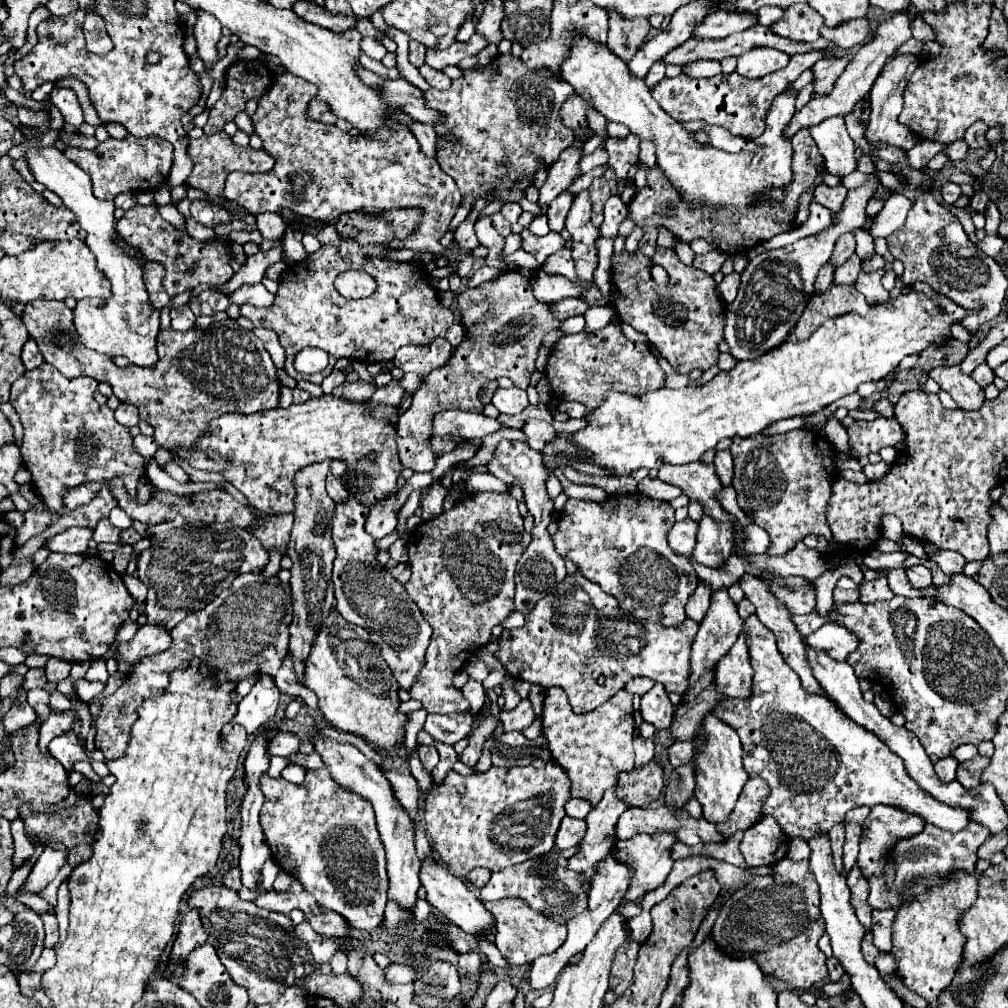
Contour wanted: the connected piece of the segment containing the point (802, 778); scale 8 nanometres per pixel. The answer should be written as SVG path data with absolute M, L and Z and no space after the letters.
M751 615L751 617L745 621L745 627L749 629L751 663L753 663L753 669L755 669L755 675L753 675L753 693L751 693L749 697L745 697L745 699L723 699L723 701L713 709L713 713L715 713L715 717L719 717L723 723L727 723L729 727L733 727L733 729L737 731L737 735L741 737L741 743L743 743L743 765L745 765L745 769L749 771L749 777L761 777L763 781L767 781L767 785L769 785L769 789L771 789L771 793L769 793L769 797L763 801L761 809L763 809L765 815L771 815L771 817L777 819L777 823L781 825L781 829L783 829L783 833L785 833L787 837L791 837L791 839L793 839L793 837L801 837L801 839L809 841L809 839L817 837L819 833L827 833L827 831L831 831L835 825L843 823L843 817L845 817L845 813L847 813L849 809L855 809L855 807L861 807L861 805L875 807L875 805L879 805L879 803L883 803L883 805L897 805L897 807L905 809L907 813L917 813L917 815L921 815L927 823L933 823L933 825L937 825L937 827L941 827L941 829L945 829L945 831L951 831L951 833L963 829L963 827L969 823L969 813L967 813L965 809L947 807L945 803L939 803L939 801L933 799L927 791L923 791L923 789L909 777L909 773L907 773L903 761L901 761L895 753L891 753L889 747L887 747L877 735L873 735L871 731L867 731L867 729L863 729L861 725L857 725L855 721L851 721L851 717L847 717L841 709L837 709L837 705L835 705L831 699L827 699L827 697L823 697L823 695L817 695L817 693L809 693L809 691L801 685L801 679L797 677L797 673L783 661L783 655L781 655L779 649L777 649L777 639L775 639L775 635L771 633L771 629L767 629L755 615Z

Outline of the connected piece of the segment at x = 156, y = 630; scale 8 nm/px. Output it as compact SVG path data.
M145 623L135 633L135 637L131 641L127 641L125 645L119 647L117 657L127 659L129 661L129 671L131 671L135 661L139 661L143 657L149 657L149 655L155 655L155 653L161 653L169 645L171 645L171 635L169 635L165 625L161 625L161 623L155 623L155 625Z

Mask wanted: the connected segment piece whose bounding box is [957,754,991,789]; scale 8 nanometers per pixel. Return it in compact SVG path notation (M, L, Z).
M977 754L973 759L961 763L959 769L957 769L957 781L959 781L963 787L967 787L967 789L971 789L971 787L975 787L975 785L981 783L981 781L979 781L981 774L987 765L991 763L989 757L979 756L981 755Z

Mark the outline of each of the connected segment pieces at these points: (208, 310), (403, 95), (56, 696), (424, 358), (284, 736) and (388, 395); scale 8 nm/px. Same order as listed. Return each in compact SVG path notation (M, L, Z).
M203 291L187 303L195 315L213 315L217 311L225 311L229 307L229 299L217 291Z
M359 67L359 77L363 77L363 81L367 81L371 85L383 85L383 93L387 93L387 101L391 101L393 105L399 105L401 109L407 109L407 113L411 113L411 117L415 117L419 123L437 125L443 121L443 113L427 107L427 103L423 99L423 91L417 89L415 85L411 85L409 81L381 79L379 75L375 75L363 67Z
M51 693L51 713L63 713L63 711L69 711L71 707L71 701L67 697L63 697L61 693Z
M437 337L425 347L405 345L397 351L393 365L399 367L405 373L417 373L417 375L427 375L433 369L445 365L453 355L451 343L445 337Z
M277 733L271 741L271 753L273 755L281 755L281 757L289 757L293 753L299 751L301 739L295 733Z
M391 381L385 387L377 387L373 397L367 401L373 407L395 407L399 405L399 397L403 397L403 387L399 387L395 381Z

